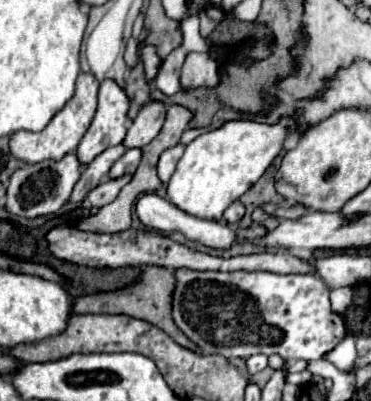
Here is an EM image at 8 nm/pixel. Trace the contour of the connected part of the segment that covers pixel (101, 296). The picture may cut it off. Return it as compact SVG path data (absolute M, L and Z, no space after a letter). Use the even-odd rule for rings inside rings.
M146 267L140 281L132 287L126 287L124 291L96 293L96 295L86 295L86 297L74 299L74 313L78 313L78 315L82 315L82 313L94 313L94 315L108 313L108 315L136 317L136 319L156 325L158 329L168 333L178 345L190 347L188 337L184 337L184 333L180 333L180 329L176 329L176 323L172 321L172 289L174 289L174 285L176 285L176 281L174 281L174 273L170 269Z

